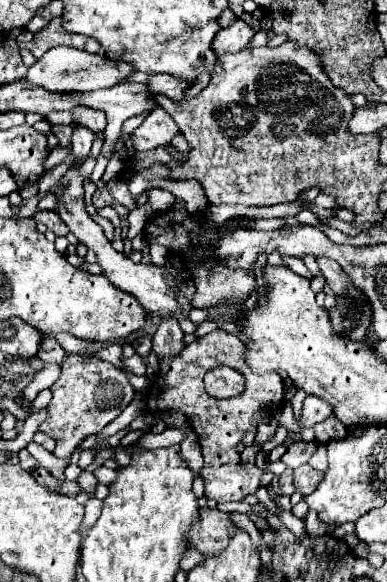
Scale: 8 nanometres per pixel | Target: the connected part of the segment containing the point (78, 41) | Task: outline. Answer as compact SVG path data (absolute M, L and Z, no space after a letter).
M53 18L43 30L39 30L35 34L35 38L31 42L18 43L20 49L27 49L35 58L41 58L49 48L53 46L71 46L71 48L79 48L85 50L85 40L87 36L77 36L71 34L63 28L61 18Z

